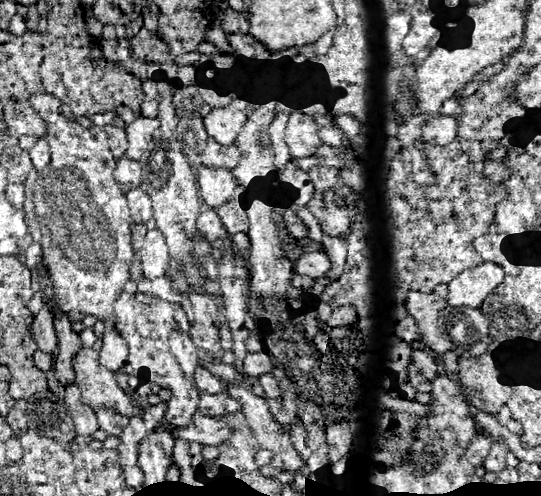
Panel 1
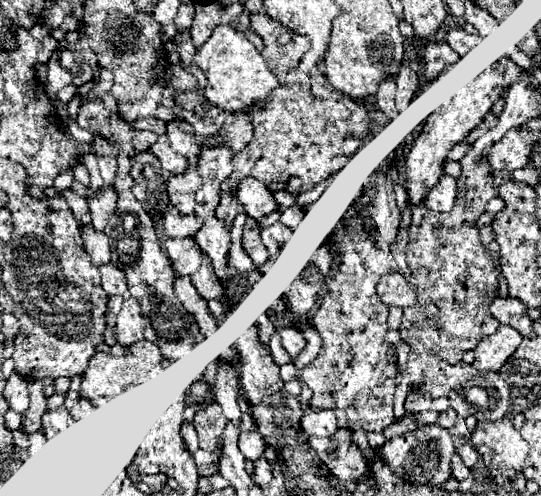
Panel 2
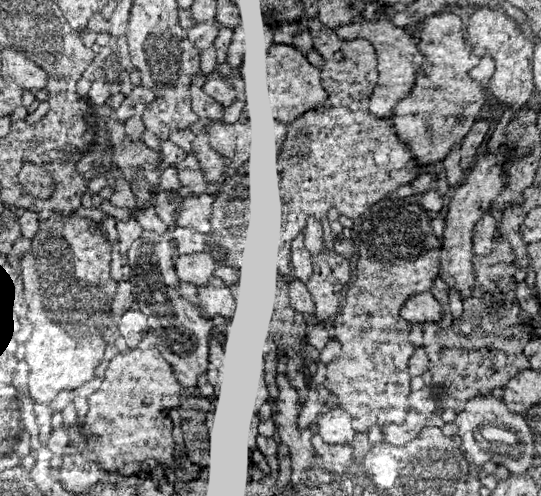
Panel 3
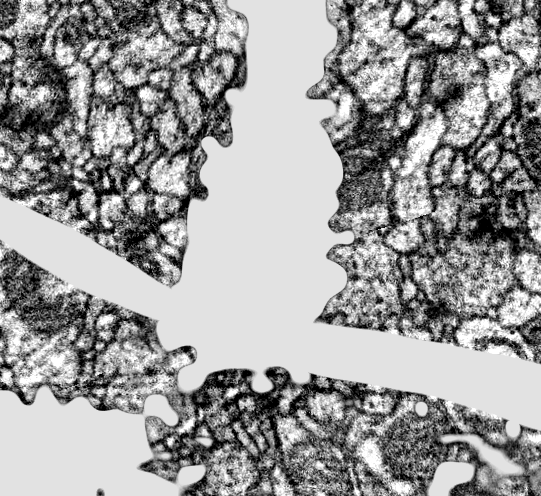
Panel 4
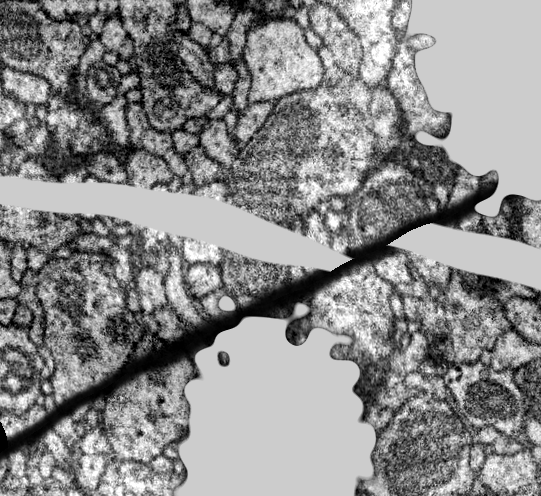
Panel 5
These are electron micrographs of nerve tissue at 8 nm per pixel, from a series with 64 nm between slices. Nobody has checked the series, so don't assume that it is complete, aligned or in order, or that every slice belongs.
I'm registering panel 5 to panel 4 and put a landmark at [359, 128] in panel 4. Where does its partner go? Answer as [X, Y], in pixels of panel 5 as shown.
[406, 148]

